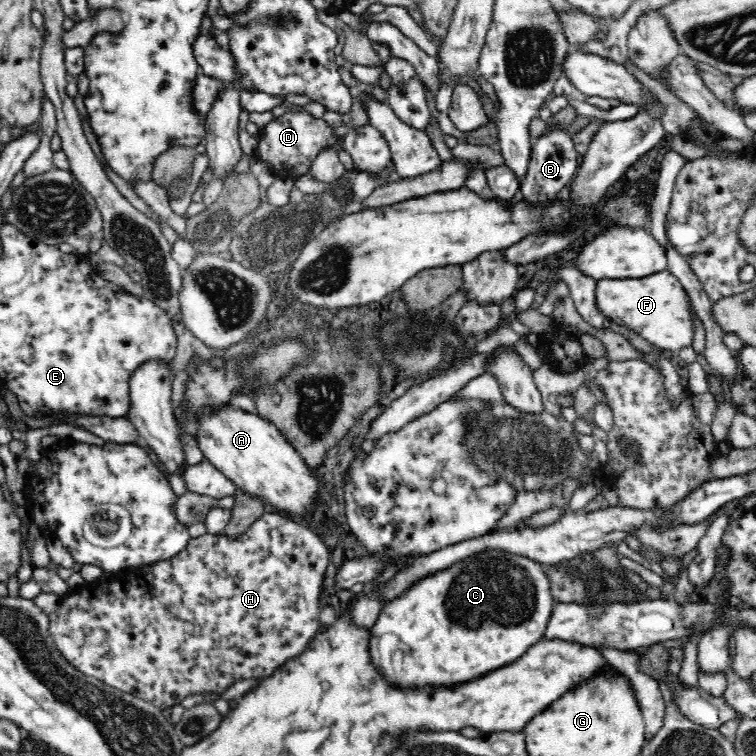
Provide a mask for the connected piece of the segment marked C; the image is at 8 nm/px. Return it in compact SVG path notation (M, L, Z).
M486 550L472 558L452 564L452 568L432 573L411 584L400 596L388 601L371 630L369 640L372 663L394 686L438 684L450 686L472 682L476 676L518 660L526 650L545 636L555 604L550 579L542 563L524 556Z

